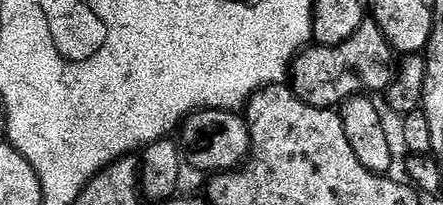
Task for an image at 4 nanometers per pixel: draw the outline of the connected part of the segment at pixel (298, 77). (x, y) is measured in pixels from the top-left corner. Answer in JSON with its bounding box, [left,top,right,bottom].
[289,18,397,109]

